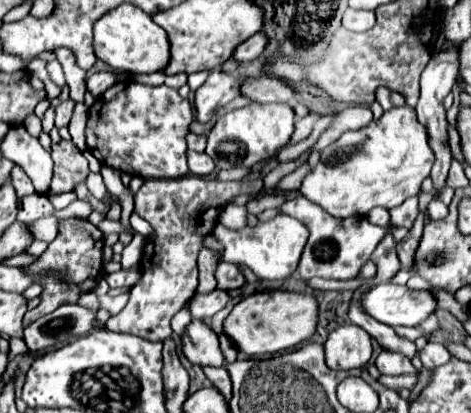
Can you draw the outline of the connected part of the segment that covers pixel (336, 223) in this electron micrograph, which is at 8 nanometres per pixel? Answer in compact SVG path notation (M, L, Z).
M305 197L289 199L285 205L281 205L281 211L285 215L291 215L291 217L299 219L301 223L305 223L311 231L309 241L305 245L305 251L301 255L299 267L293 273L293 277L303 279L303 281L311 279L311 277L355 279L359 269L369 261L369 257L373 253L373 247L377 247L377 243L381 241L381 235L392 233L394 228L400 226L409 230L417 217L417 213L419 213L417 197L407 199L401 207L390 209L390 225L387 227L377 227L377 225L369 223L369 219L364 216L333 219L331 215L325 215L325 211L321 211L321 207L317 207L315 203L309 203L309 199L305 199Z

